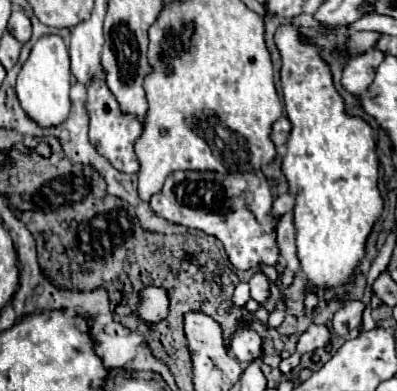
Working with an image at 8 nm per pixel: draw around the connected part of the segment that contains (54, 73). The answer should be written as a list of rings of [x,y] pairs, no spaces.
[[[42,35],[32,47],[16,81],[16,93],[24,111],[42,127],[58,125],[70,111],[70,57],[68,47],[60,35]]]

